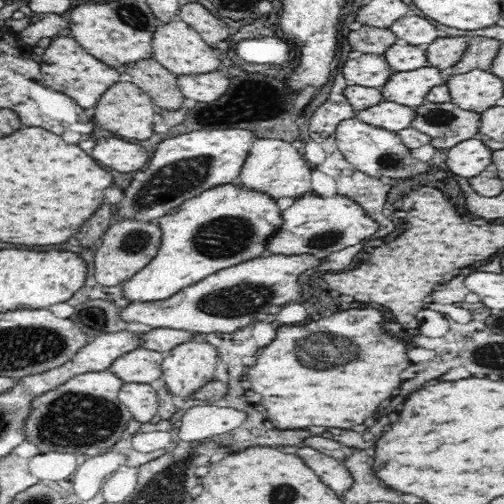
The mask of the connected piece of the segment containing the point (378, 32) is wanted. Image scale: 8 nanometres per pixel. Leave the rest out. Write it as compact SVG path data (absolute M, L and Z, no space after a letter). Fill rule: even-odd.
M362 25L359 30L346 33L354 54L383 55L389 46L399 42L390 29Z

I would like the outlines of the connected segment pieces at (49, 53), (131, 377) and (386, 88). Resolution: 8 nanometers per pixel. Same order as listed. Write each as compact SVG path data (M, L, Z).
M72 36L51 37L50 44L41 51L41 57L39 65L43 83L69 96L84 109L95 107L106 90L124 78L120 69L96 59Z
M145 347L138 348L114 360L109 370L125 383L152 384L161 378L161 364L164 358L165 354L161 352Z
M433 66L417 68L406 72L394 72L381 87L385 100L394 101L407 107L420 106L434 86L446 84L440 77L440 69Z

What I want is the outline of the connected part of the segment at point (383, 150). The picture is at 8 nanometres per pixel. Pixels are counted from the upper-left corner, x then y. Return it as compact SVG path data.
M356 117L341 120L338 123L335 139L337 140L337 147L342 151L346 161L360 172L377 179L387 176L394 178L394 183L398 179L411 179L414 182L414 177L423 177L429 170L424 161L412 157L410 148L404 146L398 133L366 124Z

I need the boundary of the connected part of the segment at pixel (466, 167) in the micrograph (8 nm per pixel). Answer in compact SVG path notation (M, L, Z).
M474 137L447 149L448 159L445 163L450 172L469 179L478 176L493 163L492 151L478 137Z

